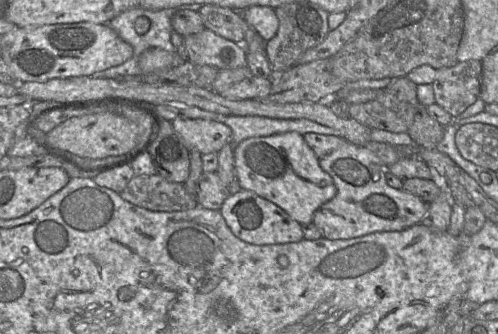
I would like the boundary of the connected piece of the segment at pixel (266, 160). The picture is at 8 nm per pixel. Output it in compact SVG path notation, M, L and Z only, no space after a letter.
M298 132L254 137L242 141L234 149L235 176L241 189L253 191L283 209L293 220L300 224L310 224L314 213L337 192L333 179L319 165L319 158Z

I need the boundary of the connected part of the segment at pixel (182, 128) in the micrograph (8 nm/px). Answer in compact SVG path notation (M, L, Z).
M178 117L171 123L174 130L181 136L189 151L196 150L199 151L202 155L209 153L219 153L221 149L230 141L232 136L231 128L221 122Z

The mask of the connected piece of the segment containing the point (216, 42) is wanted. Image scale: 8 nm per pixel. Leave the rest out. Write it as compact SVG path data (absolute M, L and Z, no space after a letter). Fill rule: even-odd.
M205 28L199 34L185 39L188 61L208 65L218 70L247 67L247 49Z

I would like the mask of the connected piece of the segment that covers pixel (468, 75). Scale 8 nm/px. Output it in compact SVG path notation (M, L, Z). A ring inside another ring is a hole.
M469 60L465 62L458 62L453 67L437 70L436 77L432 83L435 103L452 117L458 117L480 98L481 84L481 61Z

